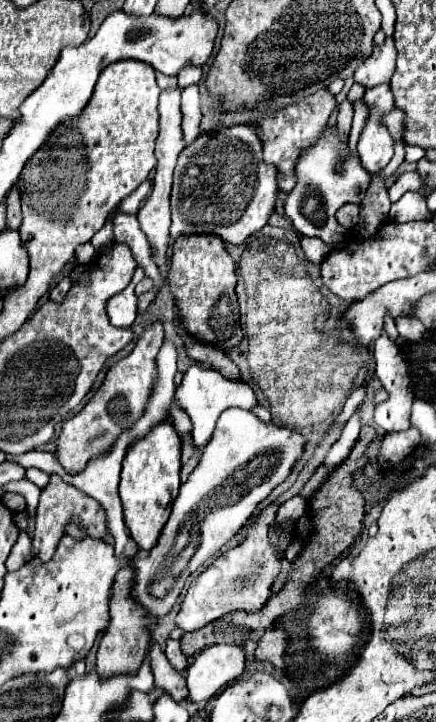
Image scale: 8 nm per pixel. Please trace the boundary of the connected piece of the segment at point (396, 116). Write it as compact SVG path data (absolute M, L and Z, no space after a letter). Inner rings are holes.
M399 109L389 111L385 117L379 119L379 123L389 129L391 137L393 137L395 141L403 141L403 137L401 137L401 135L403 135L403 113L399 113Z

